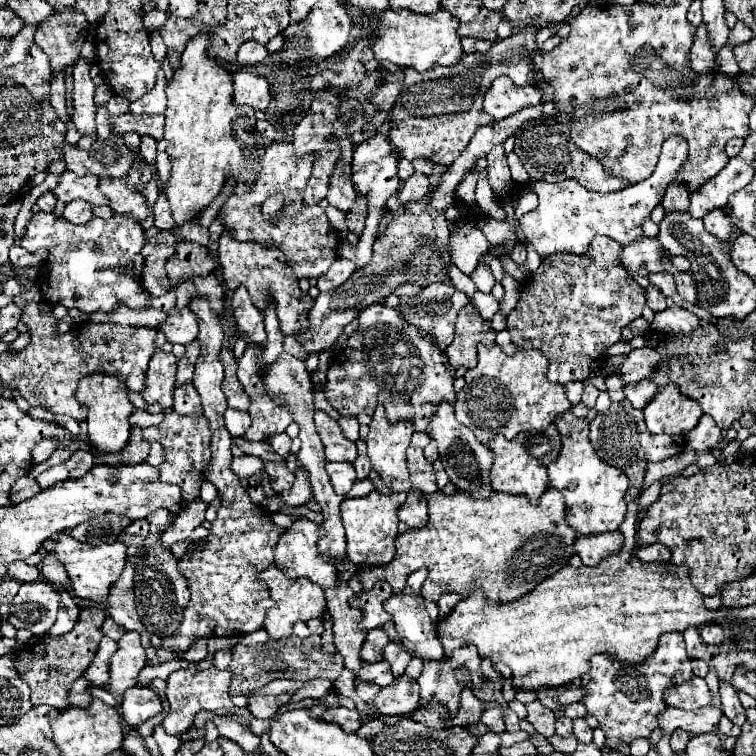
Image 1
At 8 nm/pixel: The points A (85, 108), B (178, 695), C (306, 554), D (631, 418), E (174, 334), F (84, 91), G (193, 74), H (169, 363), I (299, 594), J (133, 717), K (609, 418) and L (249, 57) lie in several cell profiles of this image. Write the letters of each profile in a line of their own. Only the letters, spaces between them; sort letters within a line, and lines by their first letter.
A F
B
C
D K
E
G
H
I
J
L

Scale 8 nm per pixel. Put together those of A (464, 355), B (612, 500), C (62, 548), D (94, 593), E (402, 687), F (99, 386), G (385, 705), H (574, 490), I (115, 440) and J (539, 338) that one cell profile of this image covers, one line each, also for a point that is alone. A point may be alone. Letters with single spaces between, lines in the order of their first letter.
A
B H
C D
E G
F I
J

